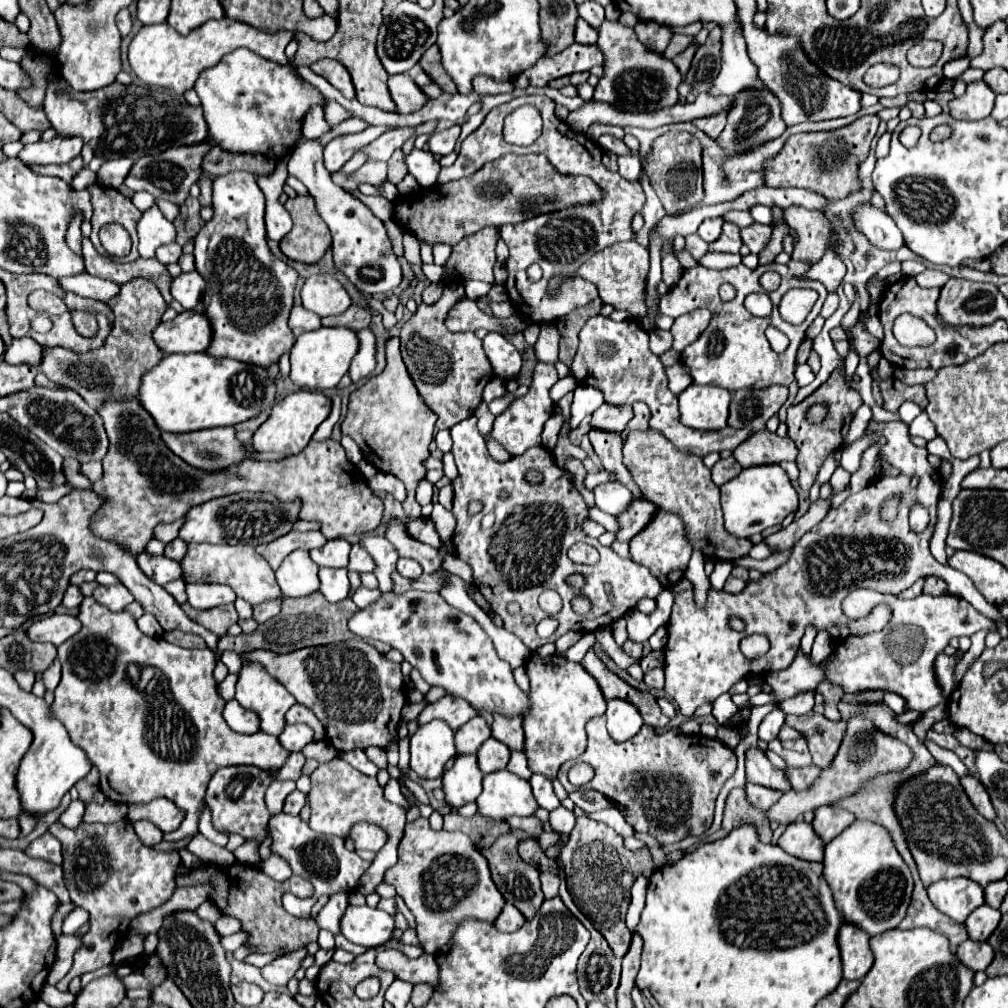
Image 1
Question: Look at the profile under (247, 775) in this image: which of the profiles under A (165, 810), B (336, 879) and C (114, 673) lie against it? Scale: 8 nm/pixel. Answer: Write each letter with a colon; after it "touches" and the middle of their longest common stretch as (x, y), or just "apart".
A: apart
B: touches (267, 826)
C: touches (244, 764)

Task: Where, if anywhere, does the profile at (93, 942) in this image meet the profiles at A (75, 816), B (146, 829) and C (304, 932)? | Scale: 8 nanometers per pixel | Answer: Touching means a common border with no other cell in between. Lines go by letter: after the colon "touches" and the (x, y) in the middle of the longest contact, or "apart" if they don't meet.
A: touches (67, 826)
B: touches (139, 837)
C: touches (175, 882)

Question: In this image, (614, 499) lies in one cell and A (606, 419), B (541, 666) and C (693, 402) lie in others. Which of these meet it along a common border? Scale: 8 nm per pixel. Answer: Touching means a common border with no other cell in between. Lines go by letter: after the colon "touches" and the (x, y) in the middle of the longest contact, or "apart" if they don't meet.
A: apart
B: apart
C: apart

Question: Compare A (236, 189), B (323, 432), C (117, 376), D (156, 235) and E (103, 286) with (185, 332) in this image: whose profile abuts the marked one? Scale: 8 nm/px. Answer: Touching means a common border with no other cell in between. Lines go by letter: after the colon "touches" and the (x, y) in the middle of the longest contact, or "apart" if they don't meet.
A: touches (211, 327)
B: apart
C: touches (155, 340)
D: apart
E: apart

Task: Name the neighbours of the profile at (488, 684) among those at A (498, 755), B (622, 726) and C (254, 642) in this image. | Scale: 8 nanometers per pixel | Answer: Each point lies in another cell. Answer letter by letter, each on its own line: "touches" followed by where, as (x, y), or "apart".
A: apart
B: apart
C: touches (348, 619)

